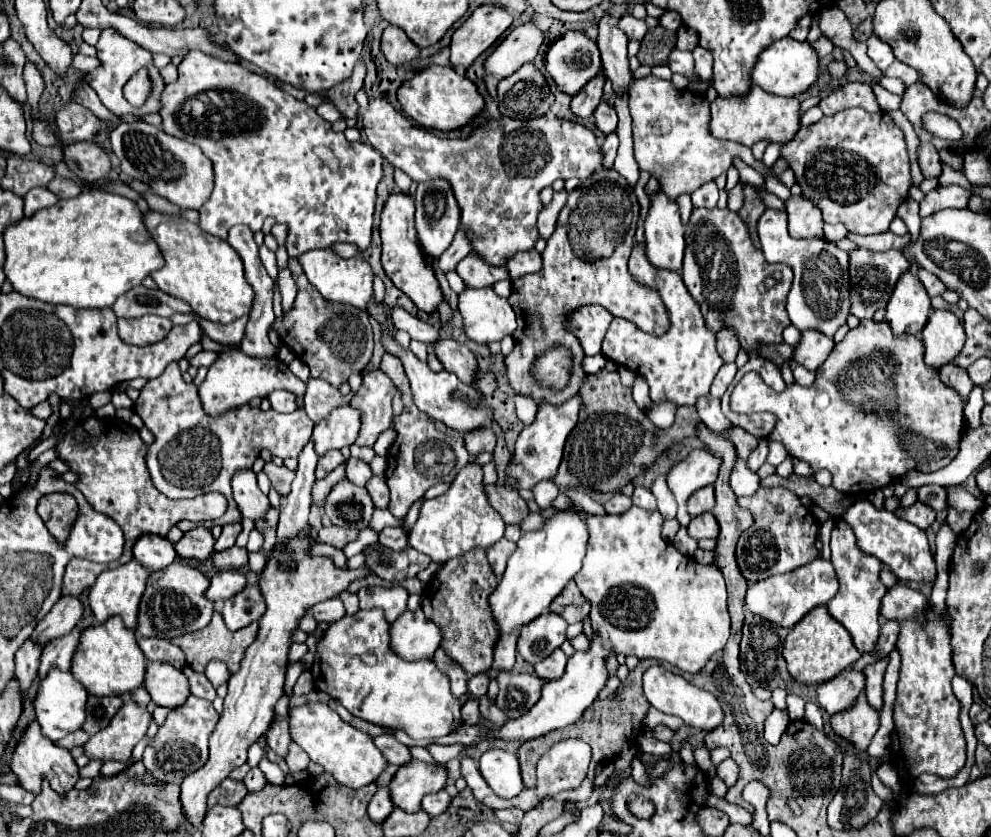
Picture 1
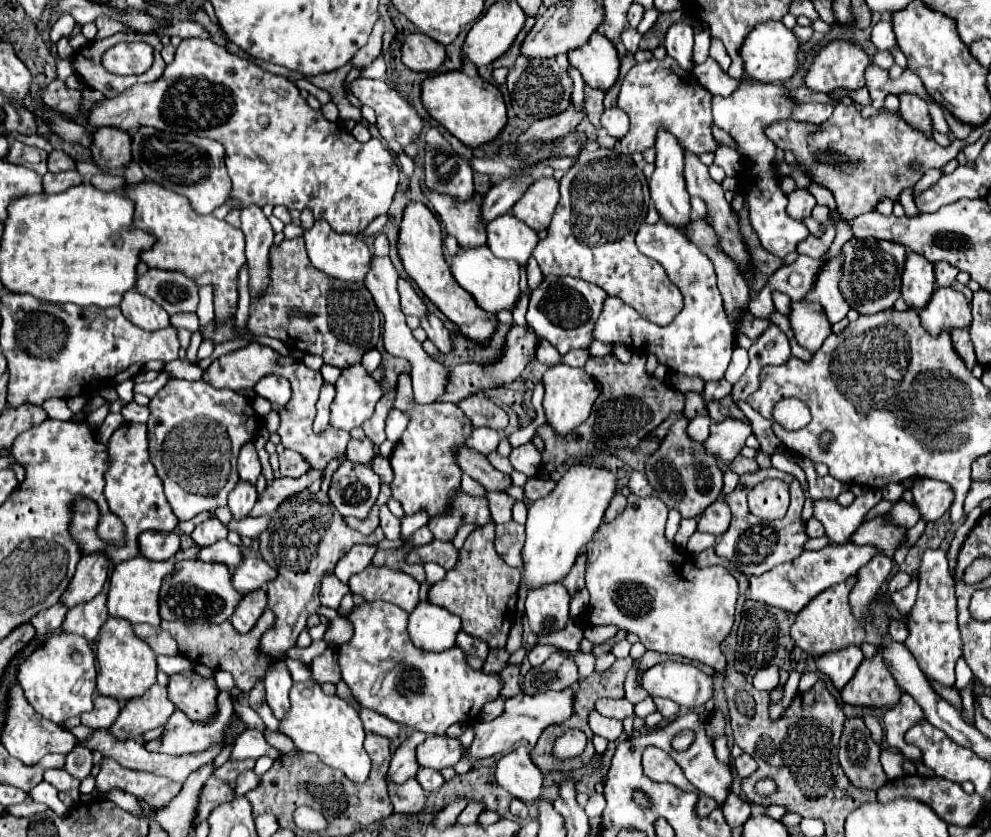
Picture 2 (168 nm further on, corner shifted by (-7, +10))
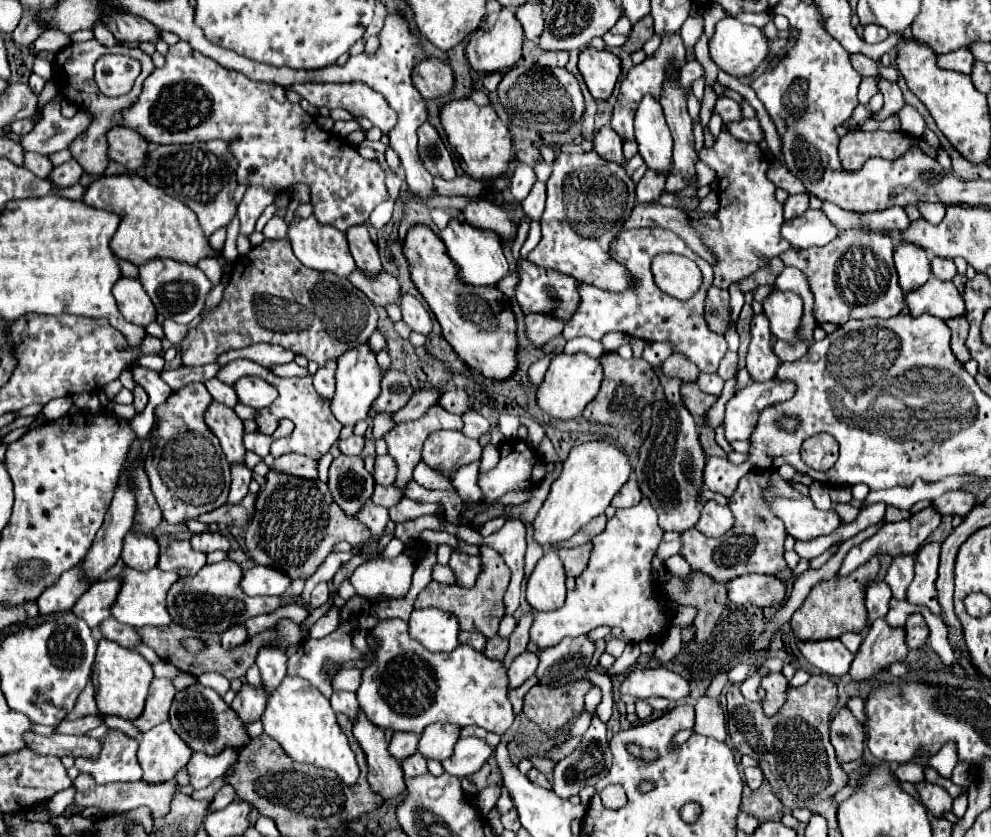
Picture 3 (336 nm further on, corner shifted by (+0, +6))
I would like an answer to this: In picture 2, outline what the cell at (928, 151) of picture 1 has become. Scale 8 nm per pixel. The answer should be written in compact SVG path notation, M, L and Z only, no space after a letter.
M902 93L898 97L900 97L902 119L932 139L932 121L930 121L926 103L918 95L912 95L912 93Z

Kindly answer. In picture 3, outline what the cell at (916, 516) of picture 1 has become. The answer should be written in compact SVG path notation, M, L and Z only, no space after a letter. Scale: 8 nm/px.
M945 491L941 497L931 501L931 507L939 511L939 515L961 515L965 517L975 505L975 497L965 491Z

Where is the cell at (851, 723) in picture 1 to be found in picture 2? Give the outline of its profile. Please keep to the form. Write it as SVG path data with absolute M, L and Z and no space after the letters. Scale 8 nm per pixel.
M876 647L874 657L864 657L860 667L854 673L854 679L850 679L844 689L840 691L840 697L844 703L850 705L870 705L870 707L882 707L882 705L896 705L900 701L902 689L894 681L884 657L882 649Z

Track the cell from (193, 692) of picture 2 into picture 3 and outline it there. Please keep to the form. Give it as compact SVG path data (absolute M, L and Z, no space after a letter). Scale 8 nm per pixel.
M193 683L181 691L177 691L171 711L169 711L169 721L175 729L175 733L193 749L193 751L203 751L209 755L215 755L223 751L225 747L243 747L249 743L249 735L245 727L241 725L241 719L237 713L221 699L221 695L205 687L201 683Z

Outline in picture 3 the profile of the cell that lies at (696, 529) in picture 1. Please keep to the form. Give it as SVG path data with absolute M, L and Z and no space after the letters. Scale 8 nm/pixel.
M707 501L701 509L701 517L695 525L697 531L701 531L707 537L721 537L733 527L733 513L729 507L717 505L715 501Z

